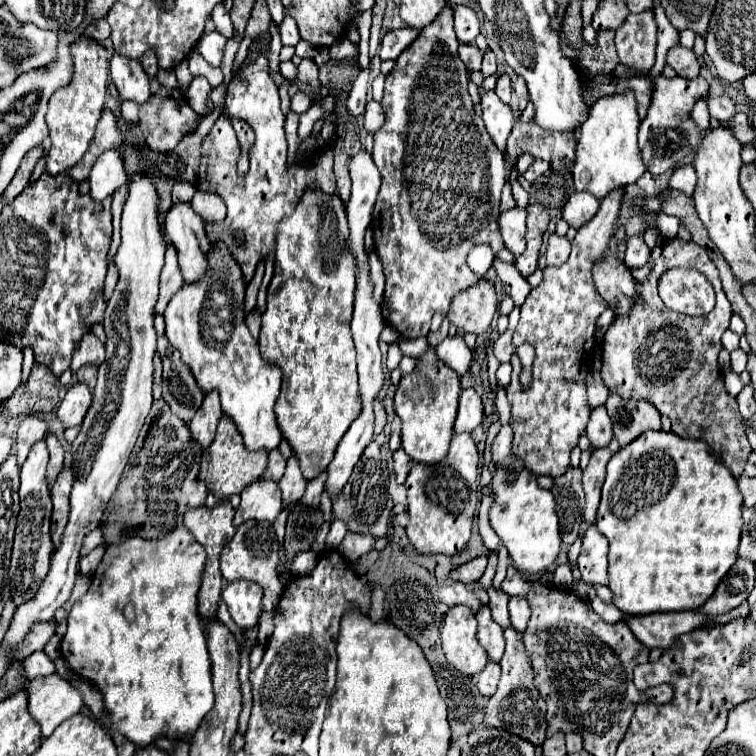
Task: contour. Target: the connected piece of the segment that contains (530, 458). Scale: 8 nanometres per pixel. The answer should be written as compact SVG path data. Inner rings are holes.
M616 188L600 200L598 214L586 226L582 226L582 230L578 230L576 238L572 240L572 254L568 262L560 268L546 268L544 282L532 288L526 302L522 304L512 346L520 346L524 342L534 346L536 360L532 386L520 386L518 374L522 366L518 354L514 354L510 360L514 368L512 380L506 392L512 406L512 454L522 458L526 468L534 474L558 476L566 472L566 466L570 464L570 452L574 446L578 446L578 438L584 432L592 410L586 402L586 374L592 370L596 318L608 308L594 286L592 268L608 252L624 194L624 188Z

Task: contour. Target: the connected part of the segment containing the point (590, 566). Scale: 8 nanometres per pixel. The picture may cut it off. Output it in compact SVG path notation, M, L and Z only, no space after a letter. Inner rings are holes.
M590 524L582 536L578 568L586 584L608 586L608 542L602 538L602 534L598 534L594 524Z

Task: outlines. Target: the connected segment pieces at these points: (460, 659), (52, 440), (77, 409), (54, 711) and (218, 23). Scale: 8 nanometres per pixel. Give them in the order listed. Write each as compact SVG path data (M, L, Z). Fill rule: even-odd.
M452 606L446 612L442 648L448 662L468 676L478 674L486 666L488 654L476 640L476 616L470 608Z
M52 432L46 436L46 446L48 446L48 452L50 452L50 464L48 464L46 478L48 478L48 486L52 488L54 482L56 482L58 472L62 470L62 464L64 464L64 448Z
M76 382L74 386L68 388L68 392L66 392L64 400L60 402L56 414L58 414L60 422L64 424L64 428L80 426L90 404L92 404L92 392L90 392L88 384Z
M58 674L34 678L28 682L28 710L40 724L42 736L50 736L58 724L82 708L80 692Z
M216 4L216 6L214 6L212 22L214 22L214 26L216 26L216 31L226 36L226 38L230 39L233 36L234 26L232 26L232 22L230 22L230 16L228 16L224 4Z

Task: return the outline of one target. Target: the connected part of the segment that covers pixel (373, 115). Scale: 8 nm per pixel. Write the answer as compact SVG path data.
M370 100L366 104L366 112L364 112L364 128L374 134L380 126L384 124L384 110L382 110L382 104L376 102L376 100Z

